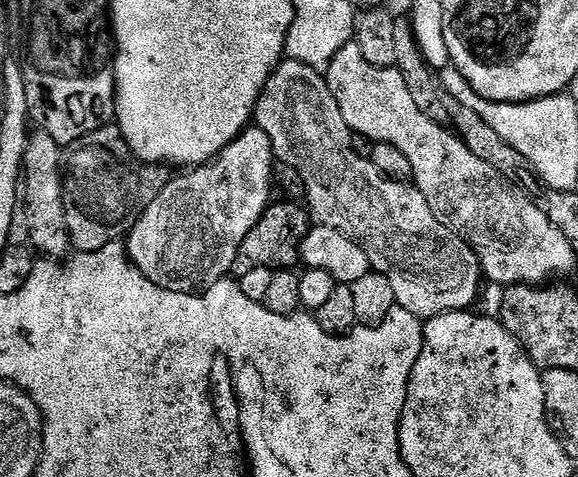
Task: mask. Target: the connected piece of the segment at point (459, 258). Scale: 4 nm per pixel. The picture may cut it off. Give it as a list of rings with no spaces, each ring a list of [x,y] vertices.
[[[288,58],[282,59],[281,63],[274,68],[272,75],[269,76],[267,86],[261,92],[261,98],[257,103],[255,113],[255,124],[265,131],[267,138],[271,138],[271,146],[273,147],[273,155],[286,168],[294,168],[301,175],[305,183],[307,193],[307,207],[315,217],[318,225],[326,228],[334,228],[343,234],[347,234],[356,244],[361,244],[363,250],[369,256],[369,267],[374,273],[385,275],[391,282],[391,286],[395,292],[397,299],[396,307],[407,310],[411,314],[415,314],[422,322],[435,318],[444,312],[459,312],[469,310],[474,307],[473,303],[477,300],[477,295],[481,292],[481,284],[483,285],[483,273],[481,263],[475,254],[475,250],[469,245],[464,238],[456,236],[447,226],[443,226],[439,222],[439,218],[435,218],[435,214],[431,210],[431,206],[427,202],[427,198],[413,184],[400,184],[391,178],[387,178],[383,174],[379,174],[379,170],[375,170],[372,160],[364,160],[355,154],[352,145],[352,136],[354,132],[347,126],[347,122],[343,119],[343,113],[339,111],[339,102],[335,102],[335,94],[331,94],[329,83],[325,80],[324,75],[318,69],[307,66],[298,60]]]

